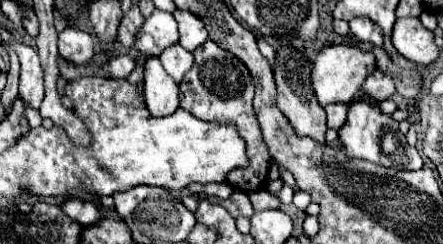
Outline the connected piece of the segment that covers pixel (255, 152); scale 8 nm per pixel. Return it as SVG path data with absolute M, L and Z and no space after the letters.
M211 39L205 41L201 47L197 47L193 55L195 55L195 63L181 81L181 107L185 111L191 111L195 117L203 121L211 121L219 125L233 125L239 131L239 137L243 137L243 141L247 143L249 165L229 171L227 183L233 189L239 189L245 193L263 189L267 183L271 155L263 141L257 115L253 111L255 85L253 85L249 69L243 65L241 59L237 59L233 53L225 51Z

